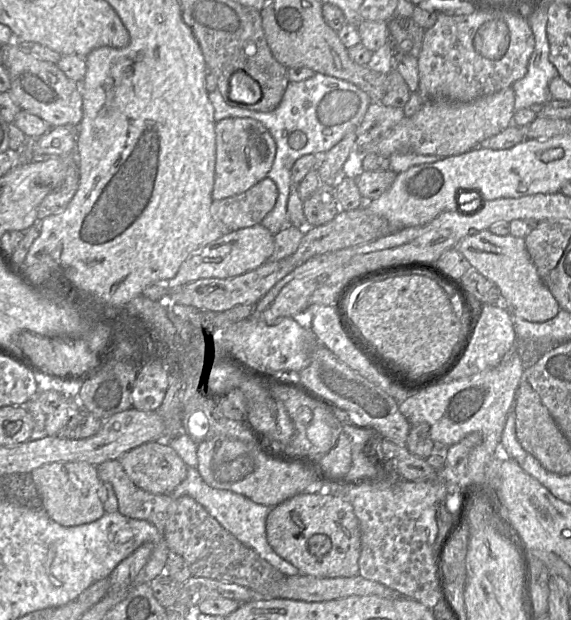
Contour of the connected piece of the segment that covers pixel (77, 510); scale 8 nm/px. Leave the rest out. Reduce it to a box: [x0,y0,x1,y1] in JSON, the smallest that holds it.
[30,462,105,526]

